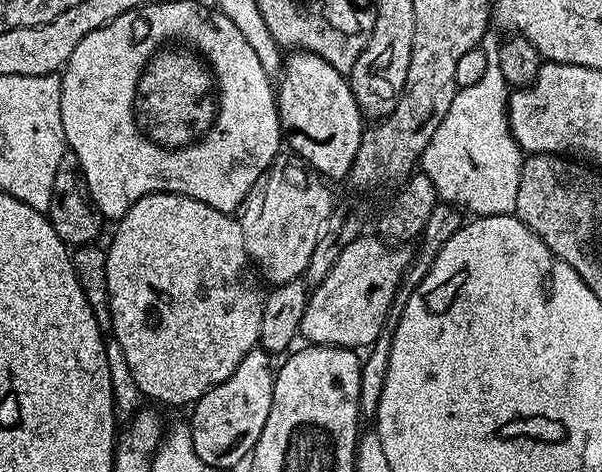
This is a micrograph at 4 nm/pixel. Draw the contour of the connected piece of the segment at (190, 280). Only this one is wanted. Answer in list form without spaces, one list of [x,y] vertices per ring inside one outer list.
[[[149,194],[132,208],[122,218],[117,219],[114,230],[114,239],[106,250],[106,267],[108,268],[108,296],[110,297],[110,315],[112,316],[113,341],[120,344],[124,352],[124,360],[128,360],[128,368],[134,377],[134,383],[138,385],[139,395],[151,398],[154,402],[163,402],[166,406],[186,406],[189,407],[195,402],[199,402],[216,384],[228,380],[232,372],[248,356],[250,350],[258,346],[260,336],[260,320],[264,316],[264,304],[266,294],[262,290],[263,283],[252,265],[250,255],[246,253],[244,244],[244,232],[242,231],[241,221],[237,217],[220,212],[216,208],[208,208],[195,198],[189,198],[183,194]]]

